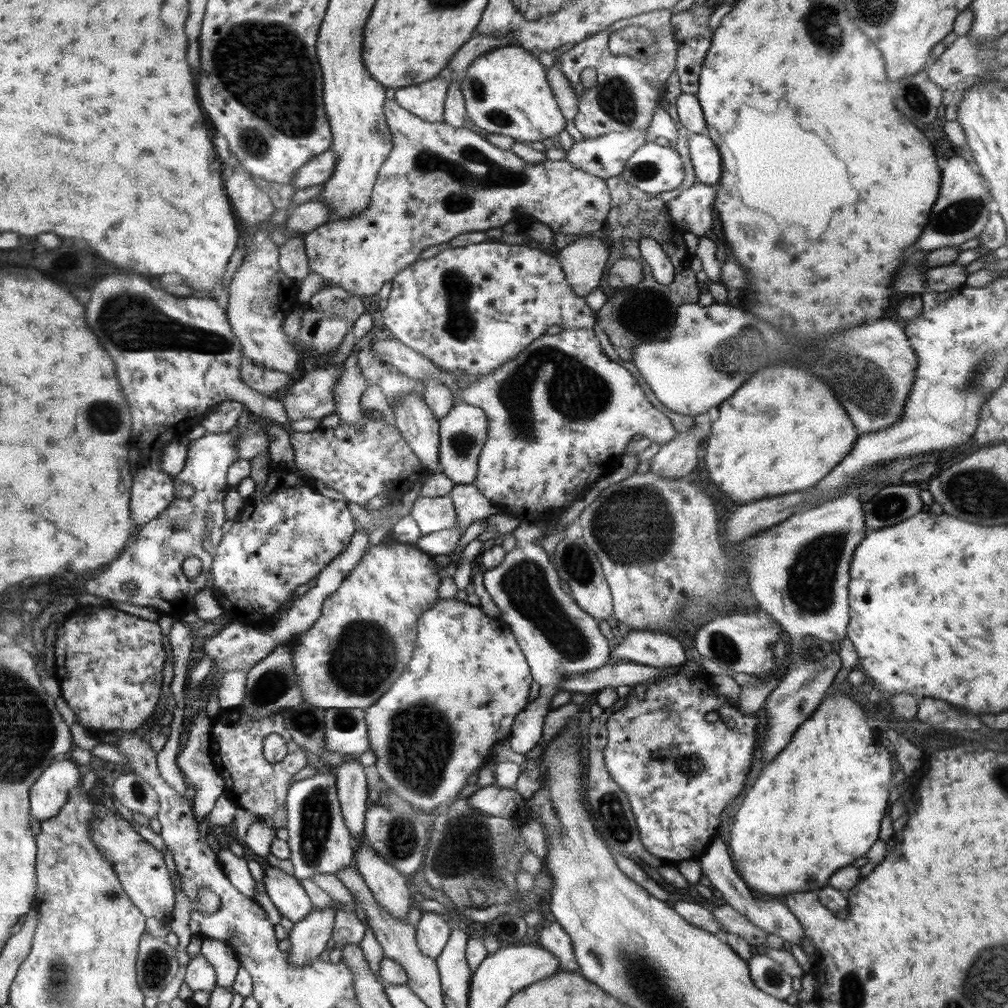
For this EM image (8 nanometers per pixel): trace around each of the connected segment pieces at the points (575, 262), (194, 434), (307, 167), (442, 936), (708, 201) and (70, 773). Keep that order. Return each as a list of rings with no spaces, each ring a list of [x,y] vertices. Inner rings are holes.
[[[600,236],[578,237],[555,253],[568,284],[583,299],[598,288],[609,254],[609,246]]]
[[[222,401],[213,406],[198,425],[190,427],[186,433],[189,441],[201,438],[208,433],[225,433],[237,426],[237,420],[246,409],[243,404],[234,401]]]
[[[326,149],[326,152],[313,156],[302,168],[299,168],[291,184],[298,189],[322,185],[332,176],[336,163],[337,158],[333,150]]]
[[[424,911],[421,915],[415,928],[417,945],[422,954],[435,960],[443,951],[452,930],[440,913]]]
[[[694,183],[688,189],[684,189],[678,198],[666,203],[671,221],[680,231],[686,232],[682,227],[688,226],[688,230],[698,238],[712,231],[714,224],[714,200],[716,200],[717,187],[714,185]]]
[[[59,757],[35,780],[29,792],[32,817],[50,820],[66,804],[69,793],[80,786],[78,764],[68,757]]]

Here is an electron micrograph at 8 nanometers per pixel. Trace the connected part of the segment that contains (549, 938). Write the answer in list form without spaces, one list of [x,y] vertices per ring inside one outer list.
[[[554,922],[550,926],[542,928],[538,940],[542,947],[554,953],[554,956],[559,960],[560,970],[579,972],[575,948],[570,935],[560,924]]]

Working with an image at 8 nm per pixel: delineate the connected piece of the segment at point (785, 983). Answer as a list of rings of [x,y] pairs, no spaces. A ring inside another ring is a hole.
[[[762,954],[750,957],[747,963],[750,978],[756,988],[783,1001],[794,992],[793,978],[786,974],[782,966],[768,955]]]

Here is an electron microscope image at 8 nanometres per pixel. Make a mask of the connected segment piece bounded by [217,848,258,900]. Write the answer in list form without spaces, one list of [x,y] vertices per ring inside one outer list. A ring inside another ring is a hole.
[[[229,848],[217,849],[217,857],[228,880],[242,894],[252,897],[255,900],[258,887],[256,886],[257,882],[254,880],[254,877],[250,875],[248,863],[246,863],[247,860],[241,856],[236,856]]]

